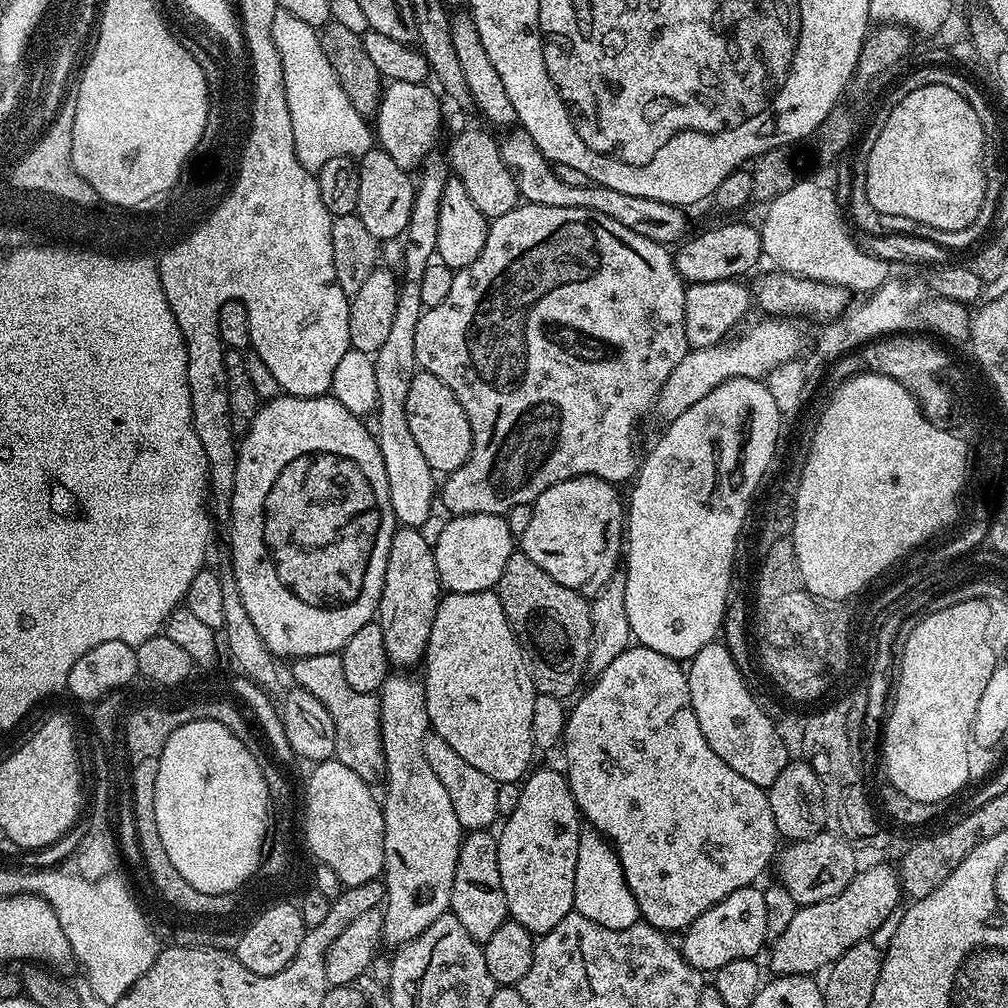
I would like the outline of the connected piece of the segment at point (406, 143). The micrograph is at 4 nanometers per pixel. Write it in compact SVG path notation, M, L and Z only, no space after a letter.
M397 80L385 83L384 93L380 96L380 105L374 117L375 143L383 152L390 154L390 158L394 158L398 166L409 170L419 169L423 165L429 152L437 147L436 139L440 136L441 97L436 97L428 87L427 83Z

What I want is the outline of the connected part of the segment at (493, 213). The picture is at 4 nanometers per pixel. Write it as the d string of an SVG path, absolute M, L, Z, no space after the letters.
M464 128L453 138L452 145L446 148L446 155L451 175L456 176L462 186L466 186L474 206L478 206L478 210L482 210L482 214L488 217L489 221L514 210L517 204L521 203L518 186L510 170L506 170L506 162L502 162L497 137L492 137L480 128Z

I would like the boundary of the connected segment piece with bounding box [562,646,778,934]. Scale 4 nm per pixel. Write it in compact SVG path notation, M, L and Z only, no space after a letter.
M630 646L622 654L618 654L618 658L614 658L614 662L610 662L610 666L606 666L606 670L599 672L593 680L596 681L589 686L588 693L576 705L568 708L568 721L564 727L562 741L565 764L563 767L568 777L568 789L576 799L576 805L580 807L581 817L587 823L589 820L593 824L589 825L611 844L612 851L620 860L624 877L640 911L640 920L665 934L683 933L684 929L692 925L694 918L710 910L710 906L722 902L722 898L734 894L734 890L755 885L756 879L767 868L769 871L778 852L778 833L774 826L774 814L770 810L767 791L750 782L750 778L742 778L738 770L726 766L726 762L722 762L722 758L718 758L718 754L710 750L710 742L706 742L706 734L702 734L702 726L698 726L698 718L690 702L688 673L682 667L681 661L646 647Z

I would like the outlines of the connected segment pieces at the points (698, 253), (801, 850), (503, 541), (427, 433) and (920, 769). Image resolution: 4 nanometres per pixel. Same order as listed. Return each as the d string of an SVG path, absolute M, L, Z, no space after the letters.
M720 224L717 228L708 228L705 232L689 235L675 249L674 259L678 274L688 284L702 282L722 282L740 280L762 260L762 242L760 229L748 224Z
M825 830L814 838L793 840L787 847L785 852L783 849L779 853L774 872L776 868L777 874L780 875L777 876L778 883L788 891L790 898L794 898L797 906L826 902L842 894L842 890L846 890L846 886L850 886L850 882L856 877L858 852L843 835L835 836L831 830Z
M503 515L453 516L434 545L441 589L448 592L487 592L495 589L514 551L514 537Z
M423 370L417 371L414 382L410 382L410 391L406 394L406 423L433 472L447 474L458 470L458 466L466 462L472 449L470 418L466 418L462 402L454 398L454 390L450 390L442 378L434 378L434 374Z
M986 600L946 606L946 610L938 610L929 616L921 615L920 624L913 626L908 637L903 637L904 653L900 652L898 656L900 681L895 681L894 699L882 725L882 768L884 764L887 783L902 790L902 794L910 798L933 802L951 801L953 794L950 789L956 789L958 782L965 785L969 783L969 779L964 777L966 725L972 719L972 708L978 707L982 690L986 690L986 682L990 682L990 674L998 667L997 662L989 658L988 643L982 635L982 626L994 615L992 607Z

